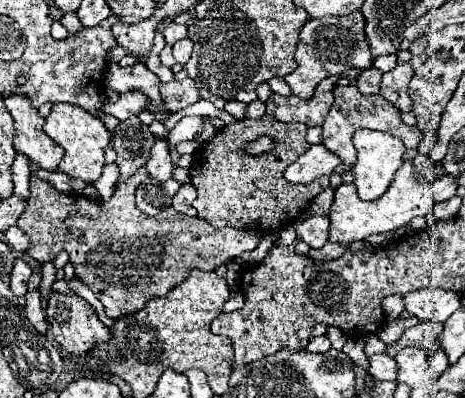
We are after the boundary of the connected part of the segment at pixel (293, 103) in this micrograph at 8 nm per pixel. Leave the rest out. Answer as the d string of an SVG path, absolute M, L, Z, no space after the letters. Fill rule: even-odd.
M329 77L319 83L313 99L305 101L295 95L283 97L273 93L269 97L267 105L267 115L273 115L285 123L305 123L307 127L321 125L325 115L329 113L333 105L333 89L337 85L339 77Z

